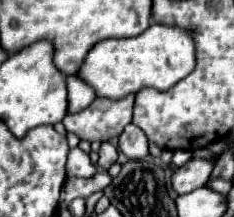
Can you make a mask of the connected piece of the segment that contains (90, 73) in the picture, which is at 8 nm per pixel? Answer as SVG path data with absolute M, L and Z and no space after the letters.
M151 25L141 35L133 39L105 39L99 41L85 57L77 77L95 89L99 99L121 99L129 93L137 93L143 87L153 87L165 91L173 87L177 81L187 77L193 71L193 41L191 33L165 27Z

